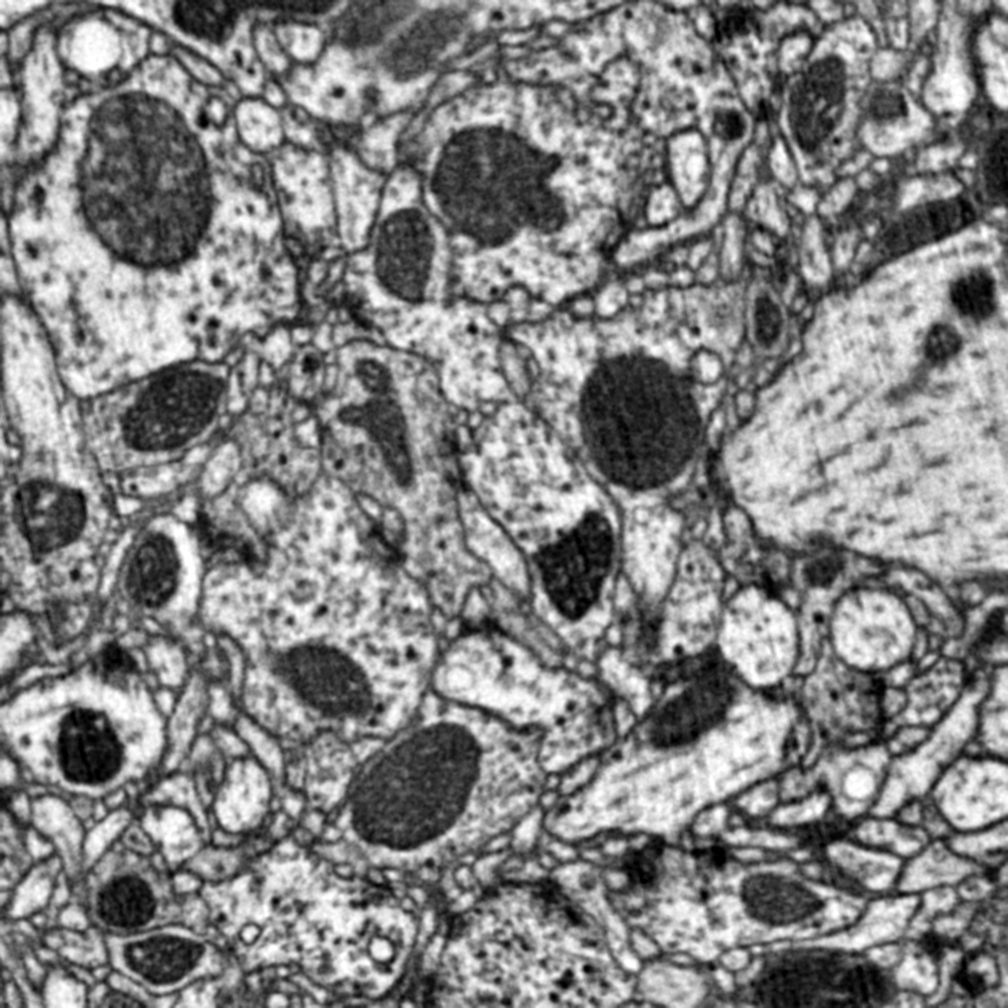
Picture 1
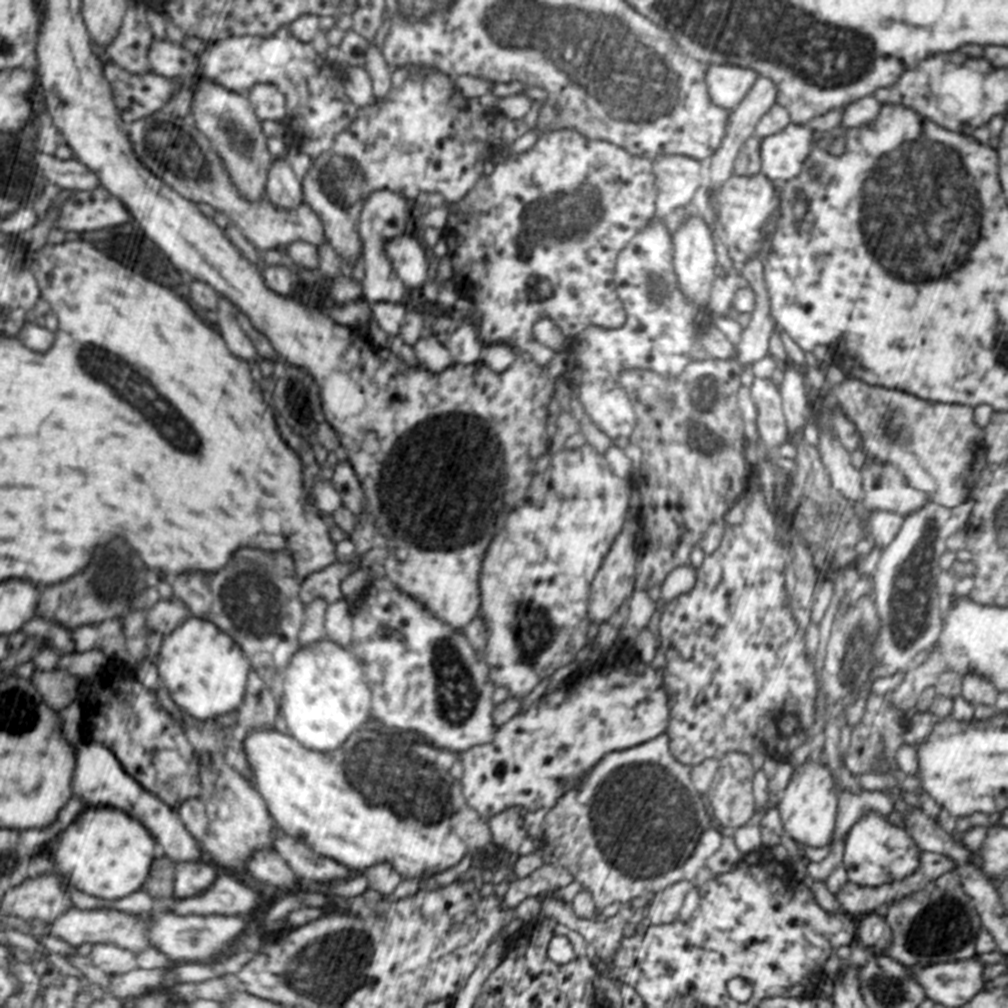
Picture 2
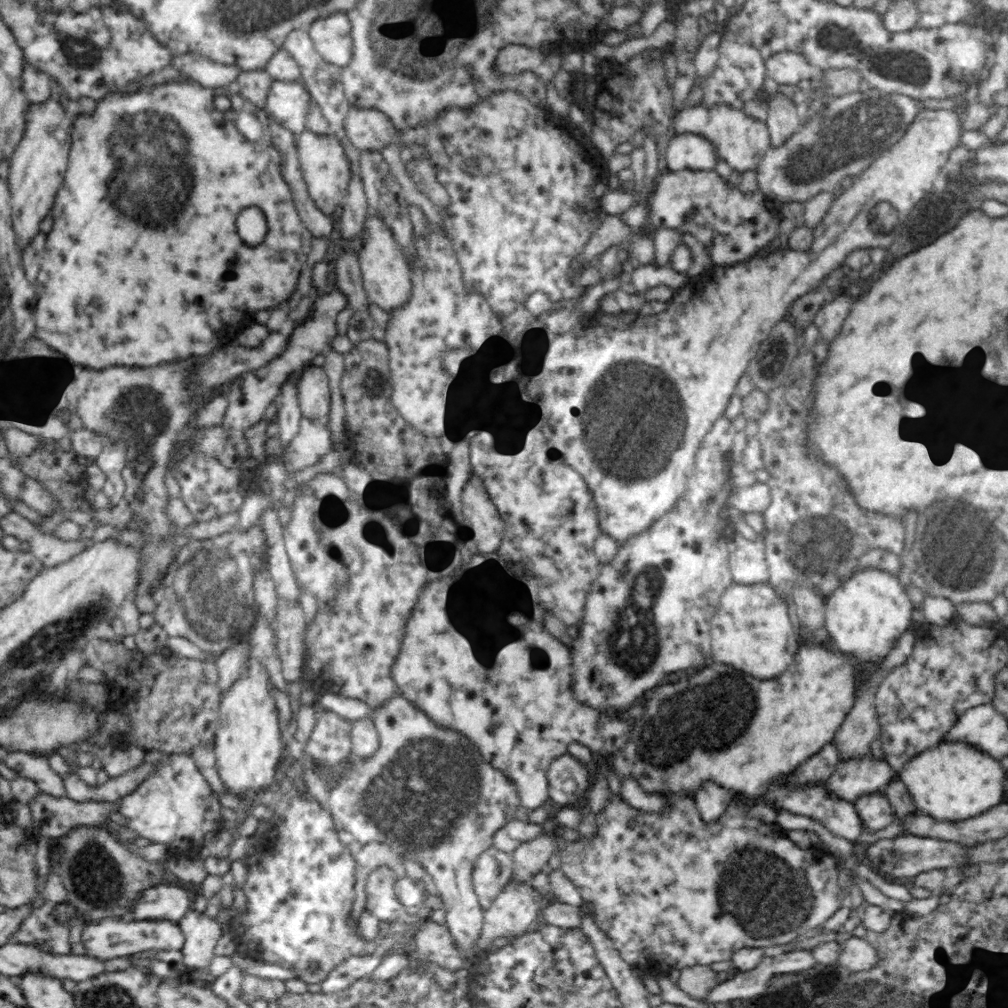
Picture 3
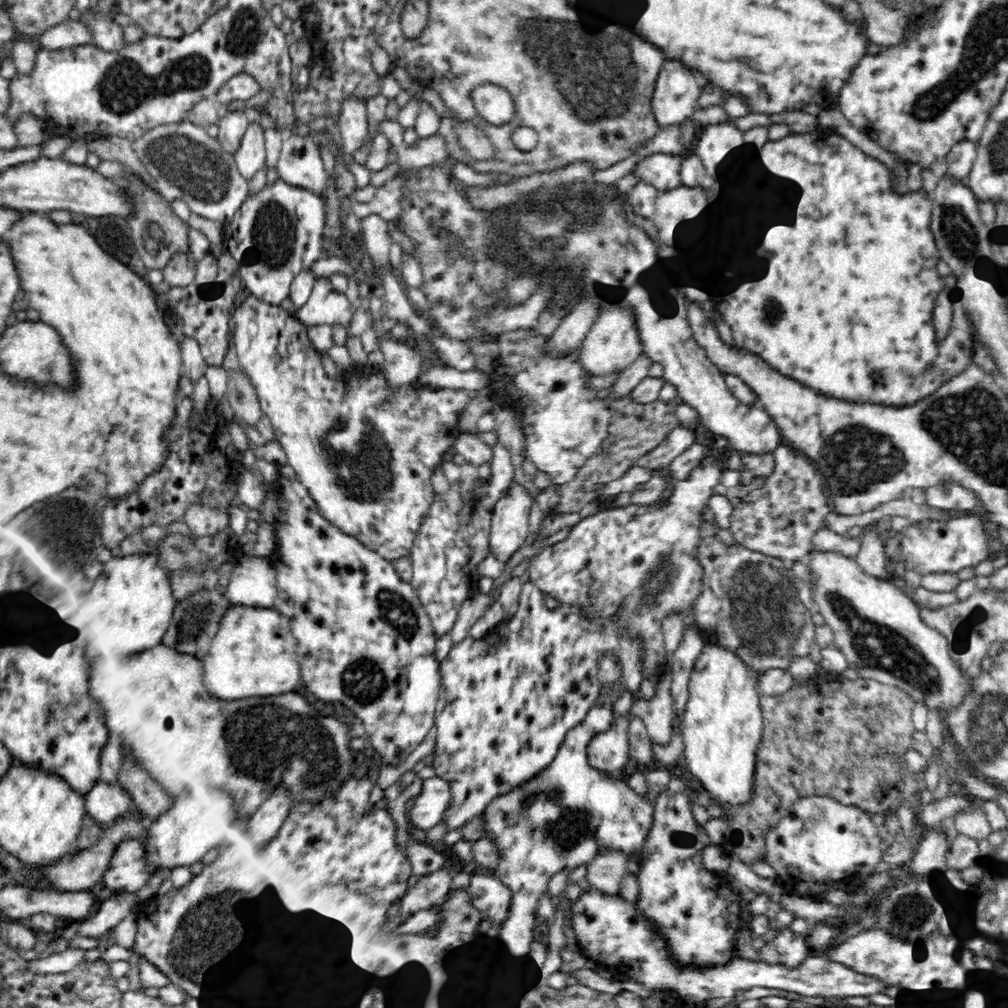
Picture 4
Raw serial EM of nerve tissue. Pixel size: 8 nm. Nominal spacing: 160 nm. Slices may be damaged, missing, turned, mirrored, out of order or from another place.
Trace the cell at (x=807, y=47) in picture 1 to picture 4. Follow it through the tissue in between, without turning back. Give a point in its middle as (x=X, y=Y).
(x=243, y=87)

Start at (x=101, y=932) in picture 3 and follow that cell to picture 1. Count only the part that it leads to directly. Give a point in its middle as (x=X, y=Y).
(x=87, y=949)

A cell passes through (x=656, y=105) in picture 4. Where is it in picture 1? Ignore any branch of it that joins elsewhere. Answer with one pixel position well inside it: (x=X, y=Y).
(x=302, y=44)

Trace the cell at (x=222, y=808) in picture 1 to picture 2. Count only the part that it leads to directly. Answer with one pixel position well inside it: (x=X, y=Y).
(x=808, y=808)

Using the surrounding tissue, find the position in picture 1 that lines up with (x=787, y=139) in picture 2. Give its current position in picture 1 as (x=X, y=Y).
(x=261, y=110)

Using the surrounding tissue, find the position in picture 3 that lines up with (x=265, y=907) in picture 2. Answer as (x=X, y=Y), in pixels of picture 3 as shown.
(x=823, y=835)

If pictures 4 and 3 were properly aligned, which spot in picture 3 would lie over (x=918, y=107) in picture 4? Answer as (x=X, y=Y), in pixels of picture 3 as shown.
(x=85, y=52)

